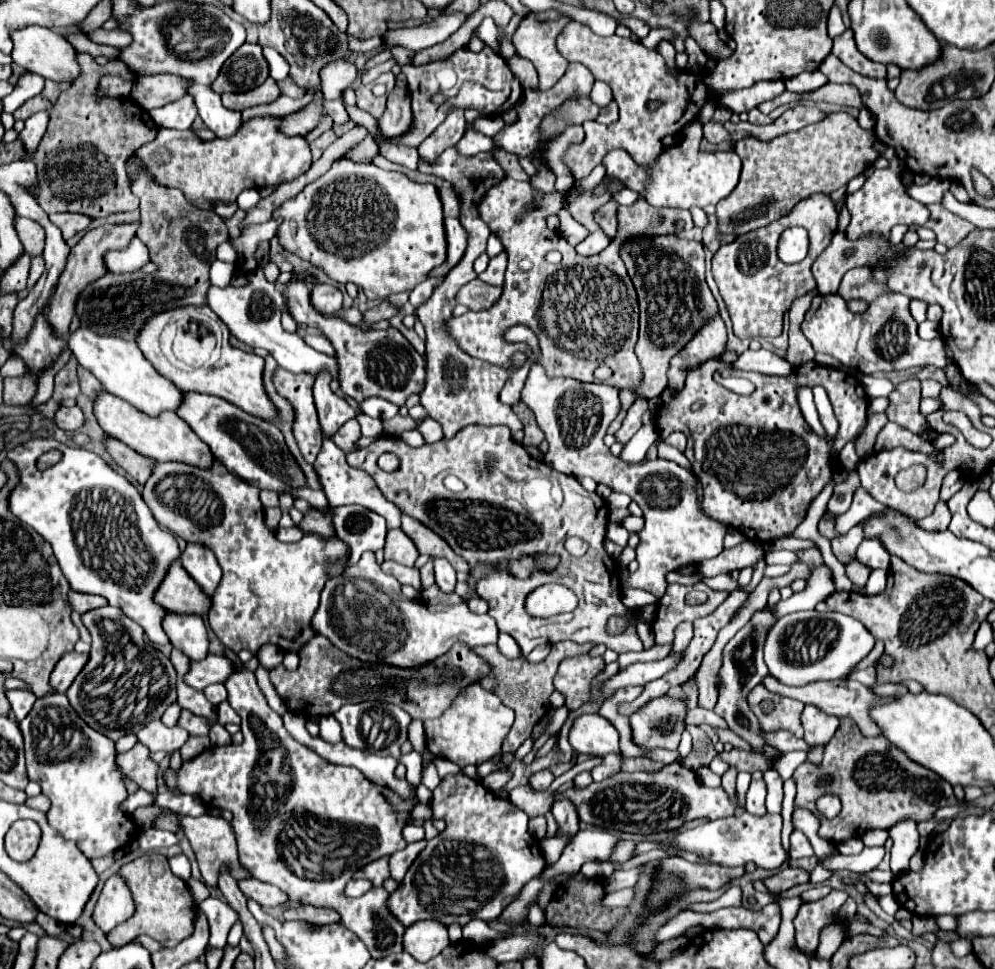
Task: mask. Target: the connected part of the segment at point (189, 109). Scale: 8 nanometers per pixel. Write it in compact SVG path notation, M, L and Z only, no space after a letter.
M189 95L167 103L159 109L151 109L149 115L159 127L169 127L169 129L191 129L195 117L197 117L197 107L191 101Z

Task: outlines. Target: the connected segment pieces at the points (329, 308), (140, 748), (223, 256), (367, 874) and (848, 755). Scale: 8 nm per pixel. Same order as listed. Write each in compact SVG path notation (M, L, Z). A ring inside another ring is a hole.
M313 285L309 297L311 297L311 305L321 315L333 315L335 311L341 309L341 303L343 303L341 291L333 285Z
M137 743L133 749L125 753L117 753L115 757L117 767L139 785L139 789L145 789L153 795L157 795L157 763L151 761L149 749L141 743Z
M221 243L217 249L217 259L233 265L235 263L235 247L231 247L231 243Z
M387 857L377 859L373 863L369 863L367 867L363 867L361 871L357 871L353 875L353 879L367 879L371 881L373 887L381 887L385 879L389 879L389 865L387 865Z
M841 719L839 731L825 747L821 767L807 761L795 769L795 807L817 813L817 797L825 795L823 791L837 793L841 797L843 809L835 819L825 819L823 815L819 815L819 837L827 839L829 843L841 843L851 837L863 837L863 833L869 829L891 829L905 817L911 817L915 821L929 821L933 819L937 809L945 805L957 805L957 797L953 795L953 789L945 779L925 767L907 773L903 769L907 765L917 763L909 761L897 747L889 747L889 741L885 737L863 737L859 727L855 727L851 719ZM819 775L831 775L831 787L819 787Z

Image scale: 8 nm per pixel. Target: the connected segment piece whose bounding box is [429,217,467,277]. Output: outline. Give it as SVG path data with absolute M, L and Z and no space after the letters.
M445 217L445 231L447 231L447 259L443 267L435 267L435 271L431 271L429 277L441 277L447 275L463 257L465 247L467 247L467 231L461 227L459 219L455 217Z

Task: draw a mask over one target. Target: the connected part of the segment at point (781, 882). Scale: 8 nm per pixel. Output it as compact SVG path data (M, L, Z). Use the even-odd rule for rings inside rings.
M795 867L783 869L781 873L763 879L767 891L773 895L779 895L779 893L783 893L783 891L787 891L799 883L807 883L807 881L809 881L809 873L805 873L803 869L795 869Z

